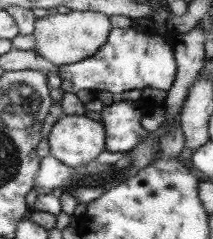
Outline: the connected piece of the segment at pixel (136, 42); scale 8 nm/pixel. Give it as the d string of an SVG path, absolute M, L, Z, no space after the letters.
M127 23L122 28L112 28L106 44L99 48L91 58L75 64L60 66L62 89L74 93L80 90L108 91L115 97L131 90L146 88L170 91L177 73L177 63L172 42L164 36L148 36L130 27Z

